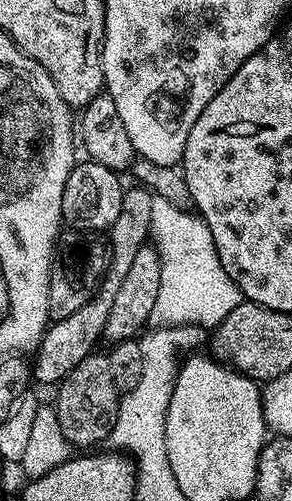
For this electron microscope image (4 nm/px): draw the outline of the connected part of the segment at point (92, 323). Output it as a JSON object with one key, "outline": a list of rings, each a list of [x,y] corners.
{"outline":[[[141,184],[127,189],[122,195],[120,216],[116,216],[116,224],[112,224],[108,231],[108,249],[110,252],[110,266],[106,270],[106,277],[98,286],[98,291],[72,316],[51,321],[47,325],[40,341],[37,343],[38,355],[32,358],[32,378],[35,383],[43,382],[51,388],[57,387],[89,354],[95,353],[94,346],[103,341],[108,324],[108,314],[112,312],[112,304],[120,293],[120,284],[124,284],[124,276],[128,276],[128,268],[132,265],[136,252],[147,245],[152,232],[152,200],[155,195]]]}

